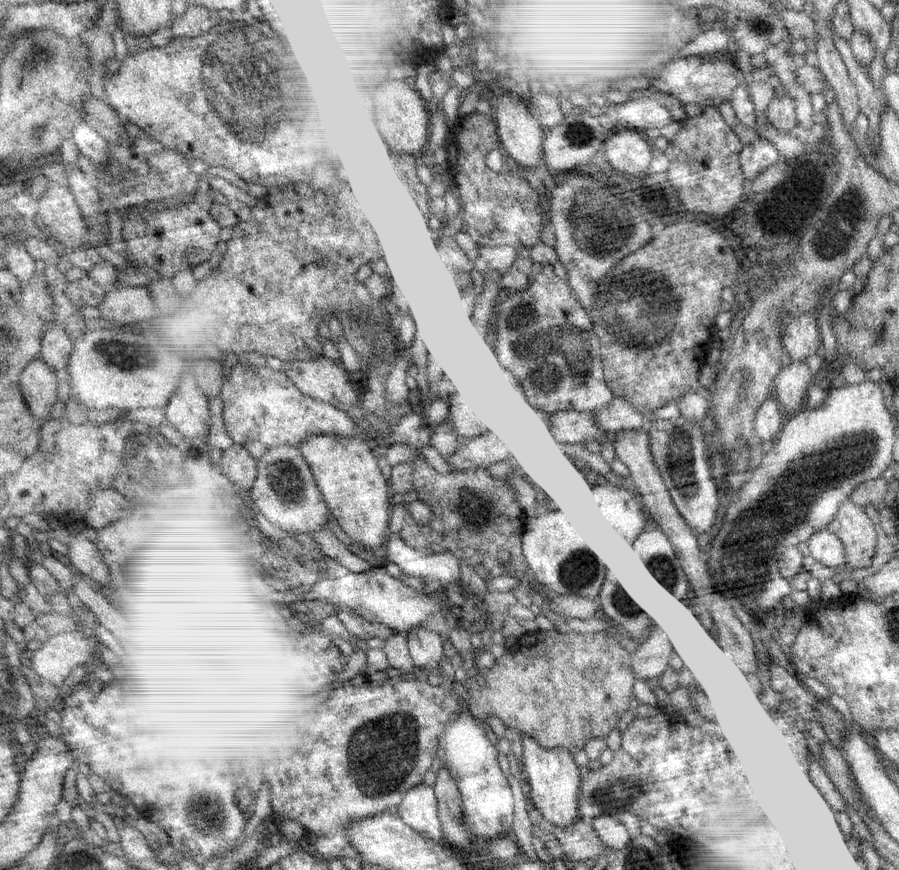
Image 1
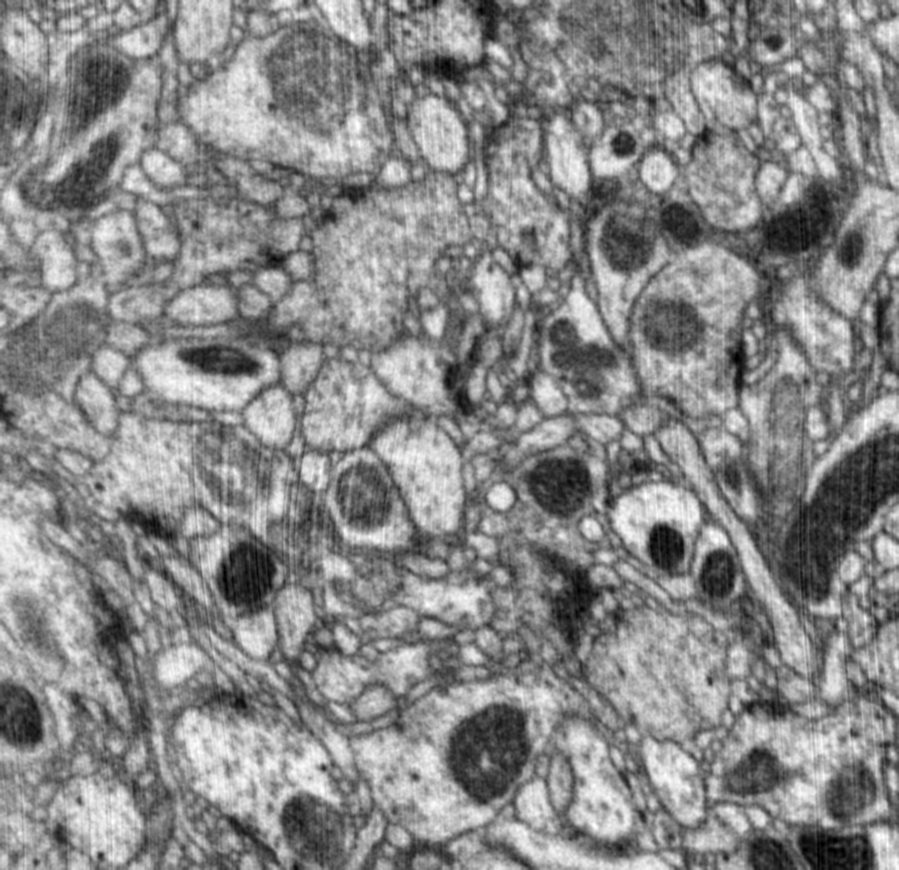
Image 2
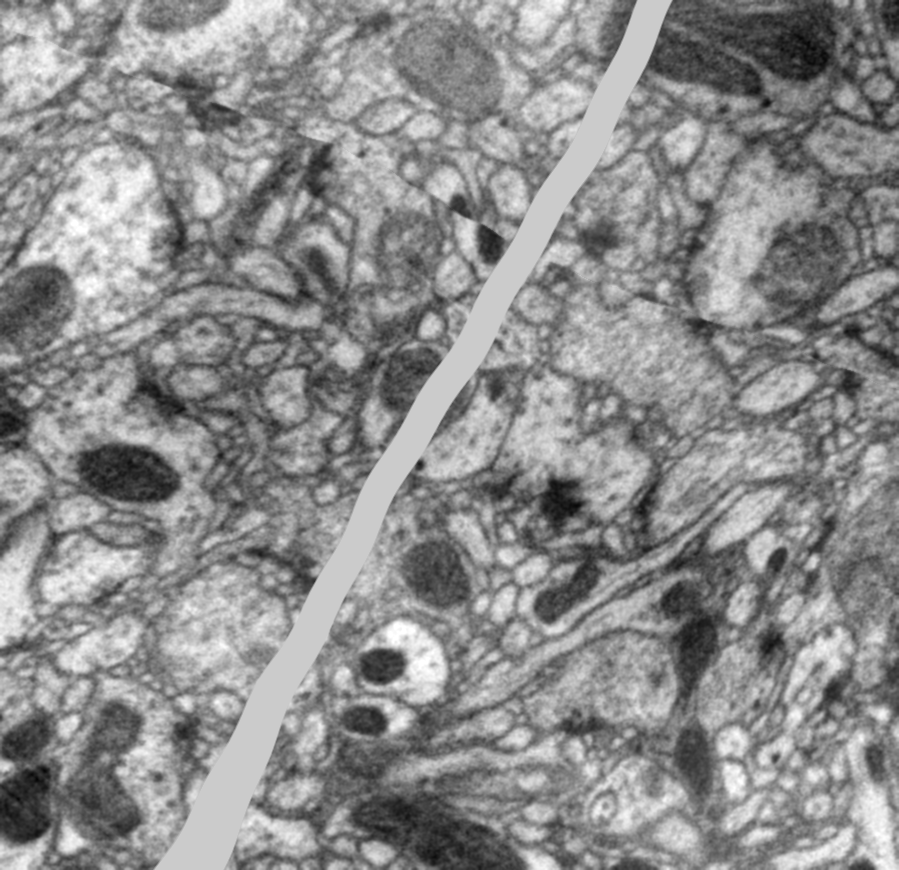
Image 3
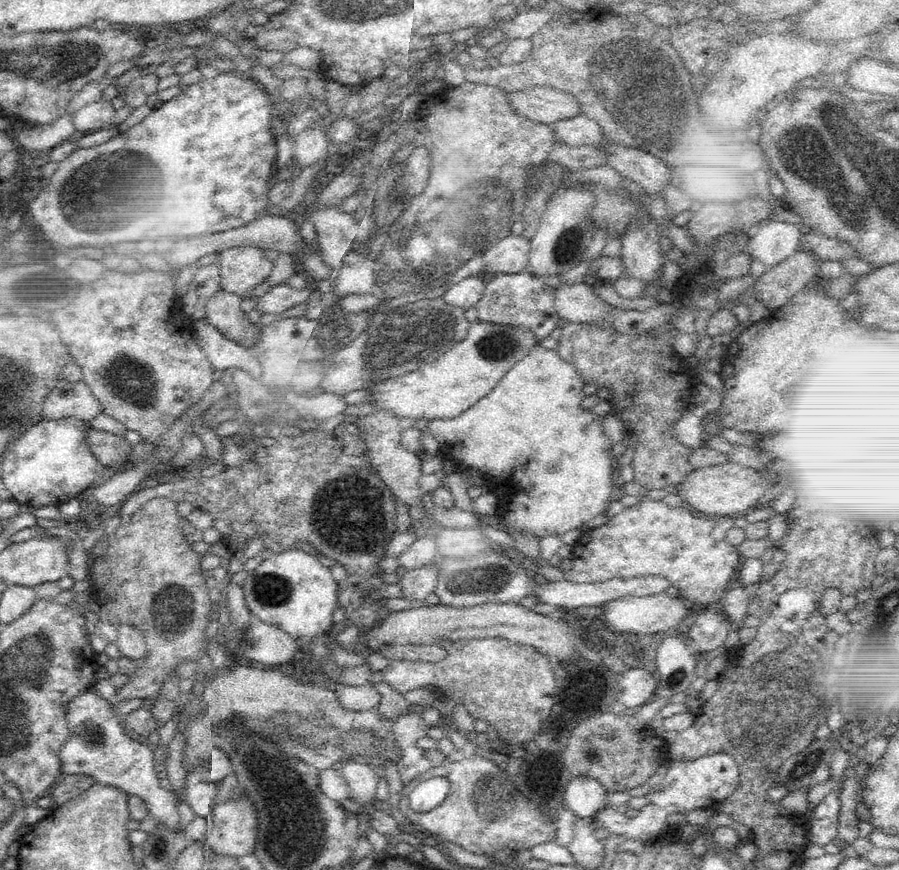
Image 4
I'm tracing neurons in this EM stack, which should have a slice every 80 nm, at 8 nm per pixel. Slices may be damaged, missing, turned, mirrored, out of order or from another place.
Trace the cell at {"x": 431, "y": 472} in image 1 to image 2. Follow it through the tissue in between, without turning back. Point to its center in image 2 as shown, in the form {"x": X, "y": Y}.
{"x": 557, "y": 486}

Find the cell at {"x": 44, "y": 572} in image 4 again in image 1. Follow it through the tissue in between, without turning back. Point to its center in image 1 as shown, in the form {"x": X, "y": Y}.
{"x": 556, "y": 782}

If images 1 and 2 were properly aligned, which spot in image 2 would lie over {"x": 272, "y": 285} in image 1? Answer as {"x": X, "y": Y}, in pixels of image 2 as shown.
{"x": 365, "y": 276}

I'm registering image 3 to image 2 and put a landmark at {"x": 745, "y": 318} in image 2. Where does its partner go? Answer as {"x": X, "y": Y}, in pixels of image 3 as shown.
{"x": 624, "y": 731}

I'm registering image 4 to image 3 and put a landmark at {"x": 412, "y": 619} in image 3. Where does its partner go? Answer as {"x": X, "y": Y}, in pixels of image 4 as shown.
{"x": 312, "y": 548}

